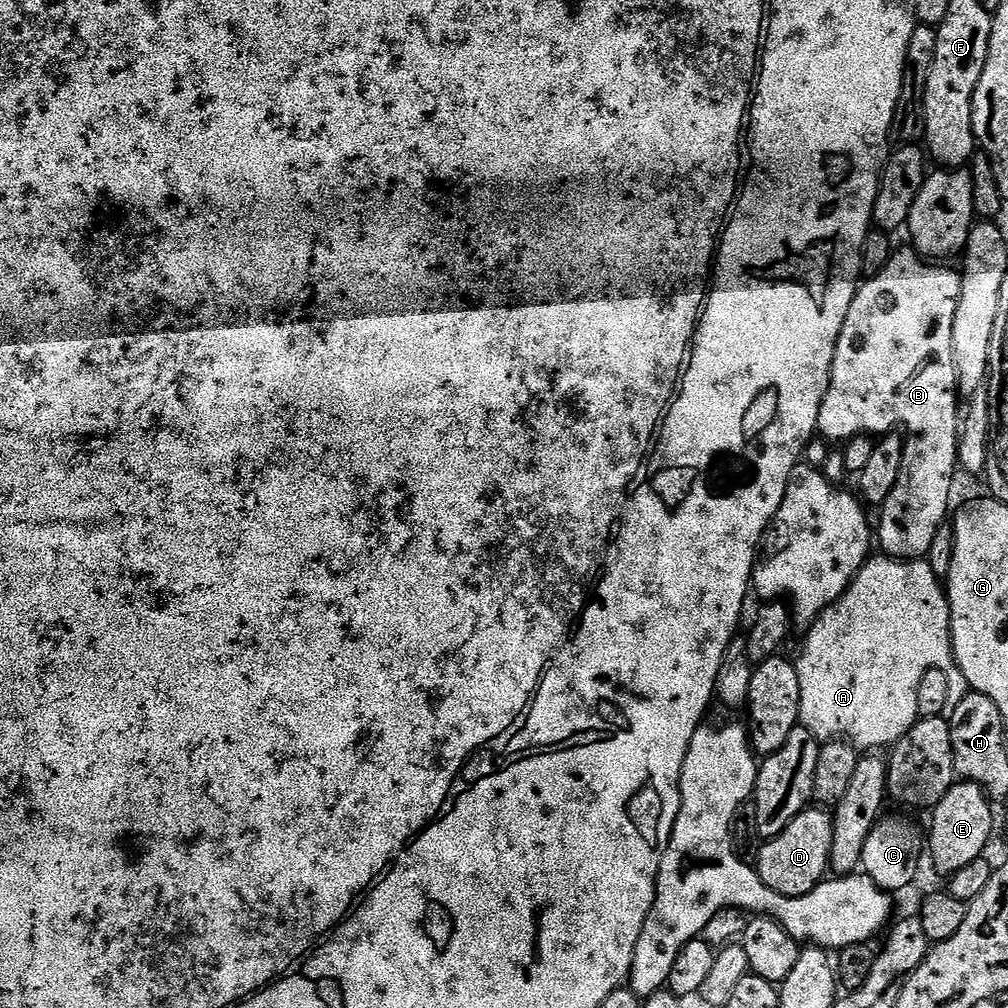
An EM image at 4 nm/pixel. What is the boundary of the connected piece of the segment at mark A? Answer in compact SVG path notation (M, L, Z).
M887 554L870 558L860 568L858 575L852 580L852 585L841 594L840 599L828 607L821 616L807 629L808 637L804 640L804 653L800 660L795 661L798 670L798 686L800 687L800 710L806 727L821 742L833 738L843 738L851 742L857 749L884 748L896 745L909 730L921 719L918 706L918 690L922 686L922 678L932 668L943 668L954 660L952 654L952 611L948 605L948 593L942 580L936 576L928 565L927 559L897 560Z

